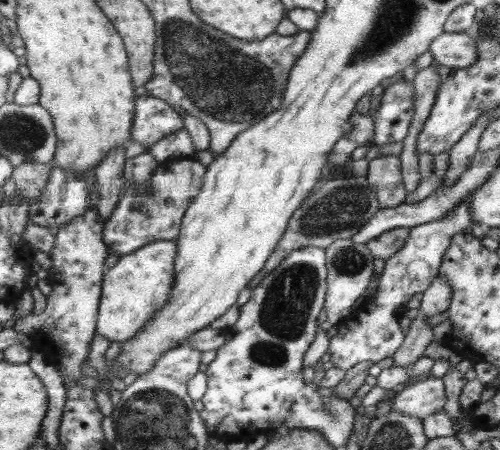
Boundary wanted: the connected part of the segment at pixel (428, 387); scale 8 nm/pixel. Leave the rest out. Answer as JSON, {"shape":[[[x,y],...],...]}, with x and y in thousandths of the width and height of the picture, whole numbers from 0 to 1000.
{"shape":[[[864,831],[836,840],[802,871],[790,873],[784,909],[804,922],[846,933],[888,911],[896,891],[888,847]]]}

